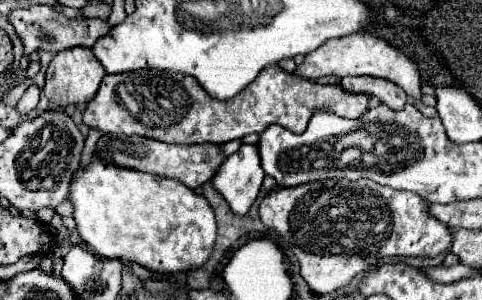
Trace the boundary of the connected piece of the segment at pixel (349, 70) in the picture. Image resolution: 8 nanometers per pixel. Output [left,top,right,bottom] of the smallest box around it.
[294,33,420,97]

